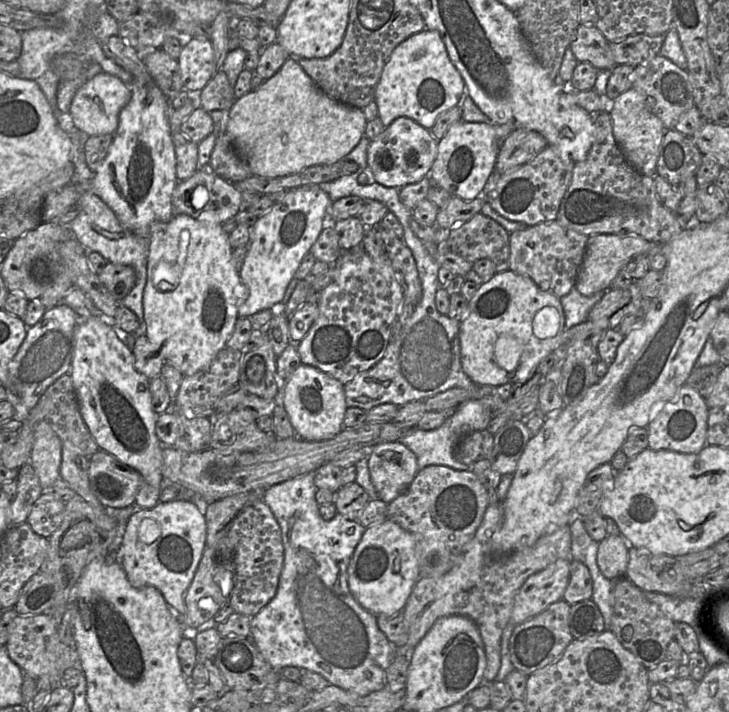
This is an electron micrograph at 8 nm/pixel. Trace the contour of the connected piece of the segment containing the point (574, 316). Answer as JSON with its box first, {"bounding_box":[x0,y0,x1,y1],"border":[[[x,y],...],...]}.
{"bounding_box":[560,287,612,329],"border":[[[573,287],[567,295],[561,297],[560,303],[565,317],[565,329],[569,329],[588,320],[588,315],[592,307],[609,290],[612,290],[612,288],[608,287],[592,296],[583,296]]]}

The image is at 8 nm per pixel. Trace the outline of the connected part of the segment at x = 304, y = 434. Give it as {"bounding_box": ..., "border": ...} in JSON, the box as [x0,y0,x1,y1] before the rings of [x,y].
{"bounding_box":[283,364,348,440],"border":[[[300,364],[285,382],[283,401],[296,436],[303,440],[330,440],[344,427],[343,421],[348,408],[344,385],[316,367]]]}

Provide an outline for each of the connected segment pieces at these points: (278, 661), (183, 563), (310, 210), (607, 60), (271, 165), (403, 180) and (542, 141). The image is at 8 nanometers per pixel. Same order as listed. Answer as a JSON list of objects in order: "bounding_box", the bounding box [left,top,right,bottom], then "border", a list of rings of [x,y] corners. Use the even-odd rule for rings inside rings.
[{"bounding_box":[250,472,397,696],"border":[[[310,472],[273,485],[265,491],[262,501],[271,509],[281,528],[284,562],[275,596],[250,620],[250,638],[264,659],[273,668],[281,669],[283,667],[293,666],[299,669],[310,670],[322,675],[332,685],[353,692],[359,696],[366,696],[371,692],[381,690],[386,685],[386,670],[397,656],[397,650],[379,629],[376,615],[359,604],[348,587],[348,565],[366,528],[357,521],[348,520],[338,512],[331,520],[324,520],[319,513],[319,504],[315,498],[317,490],[318,488],[314,482],[314,472]]]},{"bounding_box":[118,500,206,616],"border":[[[191,500],[159,502],[153,509],[138,509],[129,518],[118,549],[119,560],[130,584],[153,586],[180,616],[186,613],[184,596],[206,548],[205,514]]]},{"bounding_box":[238,185,332,318],"border":[[[304,185],[289,190],[281,201],[274,203],[271,210],[257,220],[251,228],[244,264],[238,272],[249,291],[247,300],[238,309],[240,318],[272,309],[282,301],[303,257],[320,235],[323,219],[330,212],[332,203],[328,194],[318,185]]]},{"bounding_box":[569,24,616,71],"border":[[[580,24],[569,48],[578,62],[589,63],[598,70],[611,71],[616,63],[609,44],[595,25]]]},{"bounding_box":[226,57,367,177],"border":[[[289,57],[281,68],[262,85],[236,99],[228,111],[226,133],[246,160],[253,176],[284,177],[315,165],[333,164],[343,160],[364,136],[367,123],[361,108],[336,101],[322,92],[302,69]]]},{"bounding_box":[367,117,438,188],"border":[[[407,117],[396,118],[385,130],[369,142],[367,166],[374,181],[385,187],[402,188],[422,180],[437,156],[438,141],[430,130]]]},{"bounding_box":[495,130,547,174],"border":[[[514,130],[503,141],[495,163],[495,171],[503,174],[531,161],[547,146],[546,139],[536,131]]]}]

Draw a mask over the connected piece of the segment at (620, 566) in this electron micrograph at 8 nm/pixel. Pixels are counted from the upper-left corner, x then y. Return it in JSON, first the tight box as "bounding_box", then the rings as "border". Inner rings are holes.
{"bounding_box":[597,535,630,580],"border":[[[607,535],[599,542],[597,564],[608,579],[617,580],[626,576],[630,545],[619,535]]]}

